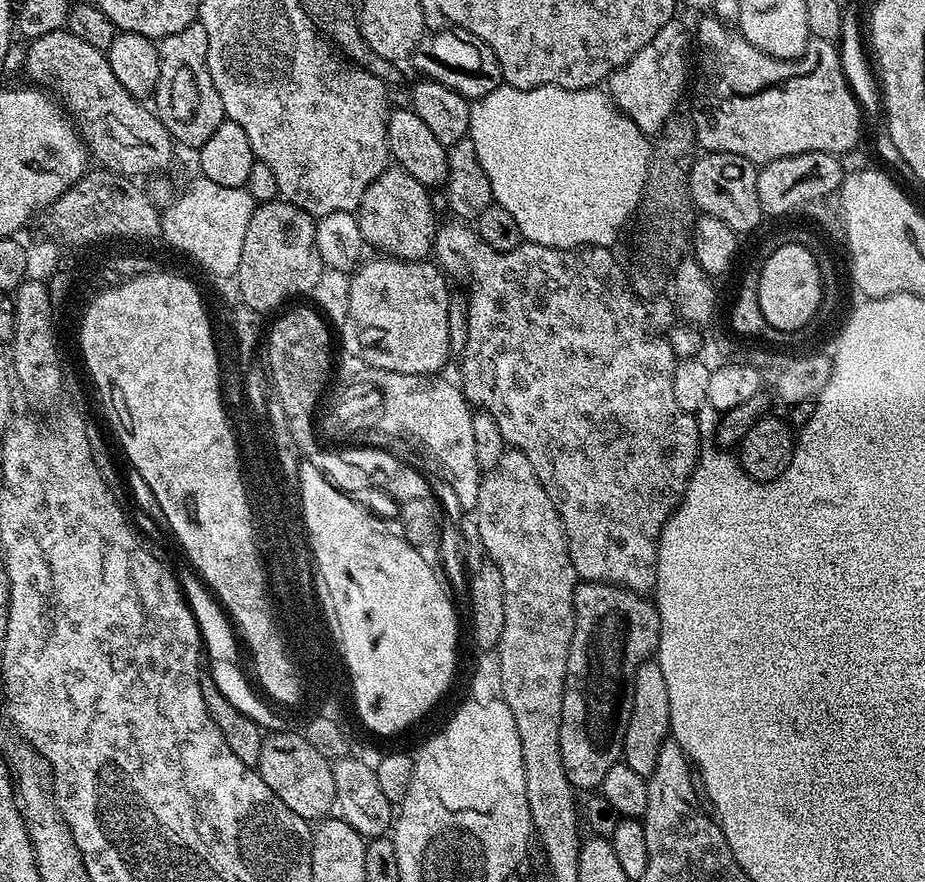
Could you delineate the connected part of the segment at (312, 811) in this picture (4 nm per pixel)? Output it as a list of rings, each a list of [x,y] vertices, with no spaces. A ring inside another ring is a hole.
[[[272,730],[267,733],[262,742],[262,754],[258,754],[256,768],[262,782],[286,802],[294,814],[309,822],[319,822],[333,811],[336,795],[334,794],[334,774],[332,764],[306,742],[306,738],[299,732],[289,730]]]

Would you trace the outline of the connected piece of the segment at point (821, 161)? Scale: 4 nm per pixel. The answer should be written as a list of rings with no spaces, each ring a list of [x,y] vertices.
[[[803,152],[778,158],[763,165],[758,171],[758,202],[769,217],[784,216],[787,212],[796,214],[806,202],[814,198],[839,193],[844,177],[839,155],[831,152]]]

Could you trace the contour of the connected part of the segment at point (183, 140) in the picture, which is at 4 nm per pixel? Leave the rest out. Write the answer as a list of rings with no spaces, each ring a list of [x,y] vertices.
[[[198,22],[191,24],[186,26],[186,30],[178,30],[178,34],[170,34],[159,41],[158,47],[160,65],[154,111],[177,145],[185,144],[192,150],[198,150],[226,119],[222,98],[218,98],[218,90],[214,90],[214,82],[210,78],[206,30]]]

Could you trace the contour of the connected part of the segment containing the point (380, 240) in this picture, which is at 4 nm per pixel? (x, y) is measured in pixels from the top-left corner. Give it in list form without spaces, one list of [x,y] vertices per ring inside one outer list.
[[[389,166],[384,169],[384,173],[362,194],[362,202],[358,209],[358,219],[360,222],[360,233],[365,245],[369,249],[377,248],[377,253],[394,260],[422,260],[433,251],[436,242],[436,229],[438,219],[432,213],[432,200],[429,189],[425,188],[414,174],[410,174],[399,166]]]

